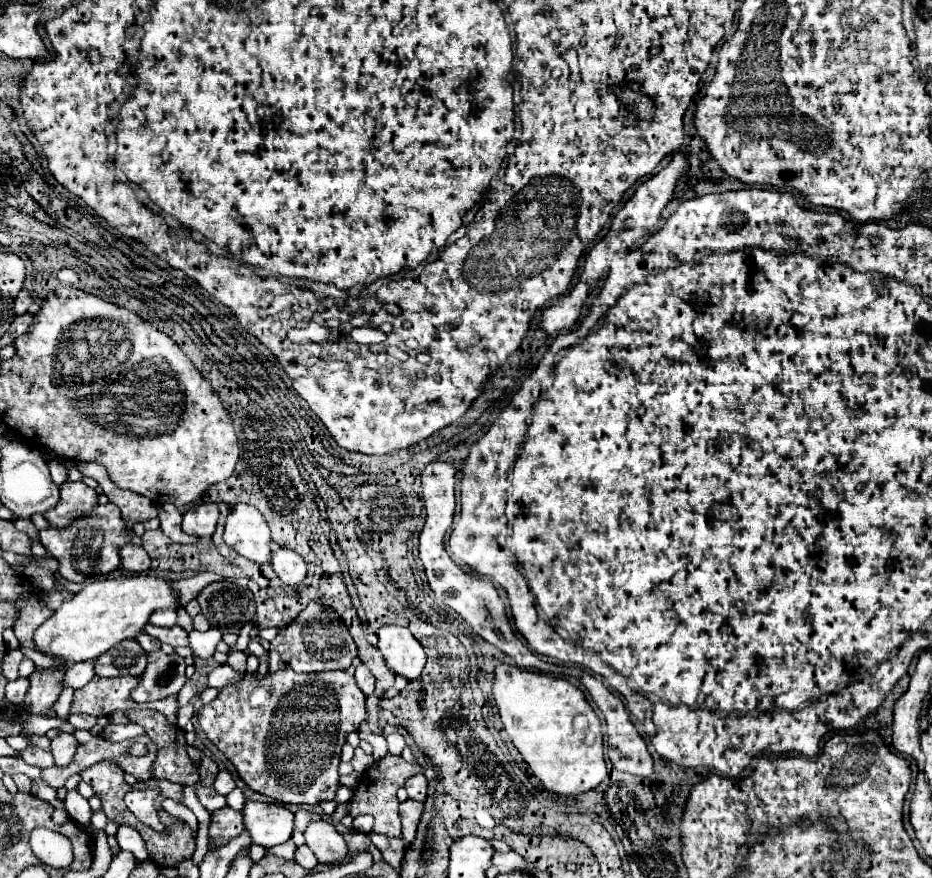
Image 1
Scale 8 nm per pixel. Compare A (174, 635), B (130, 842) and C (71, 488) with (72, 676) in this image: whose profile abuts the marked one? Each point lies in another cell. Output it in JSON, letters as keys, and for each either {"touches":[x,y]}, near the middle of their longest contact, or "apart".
{"A":"apart","B":"apart","C":"apart"}

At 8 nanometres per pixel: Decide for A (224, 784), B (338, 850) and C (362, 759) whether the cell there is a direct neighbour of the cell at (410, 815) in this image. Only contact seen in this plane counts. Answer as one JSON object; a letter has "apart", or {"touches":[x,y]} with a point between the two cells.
{"A":"apart","B":"apart","C":"apart"}

